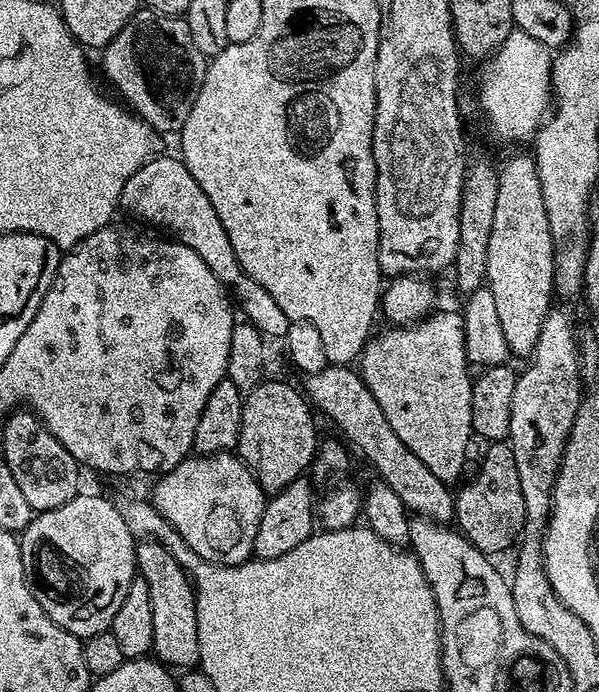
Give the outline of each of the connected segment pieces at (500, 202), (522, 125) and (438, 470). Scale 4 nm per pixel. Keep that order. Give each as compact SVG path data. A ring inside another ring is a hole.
M516 154L506 159L497 171L499 182L498 198L495 200L494 225L491 227L490 242L487 244L487 287L494 294L498 318L505 331L507 345L515 357L529 357L537 346L542 322L552 310L550 298L555 293L553 266L555 244L550 230L549 215L546 214L545 199L542 196L541 180L538 178L533 155Z
M513 30L506 38L506 42L502 42L500 49L483 65L485 68L484 73L480 76L480 104L484 107L485 114L488 115L489 130L498 139L531 141L539 132L554 96L552 91L553 59L553 53L545 48L542 42L530 38L530 34Z
M433 311L415 324L388 326L385 332L377 331L358 357L358 371L378 406L382 406L382 414L386 414L386 422L390 422L394 434L430 466L430 474L453 482L465 475L468 439L474 436L473 377L468 376L463 315L459 311L440 311Z

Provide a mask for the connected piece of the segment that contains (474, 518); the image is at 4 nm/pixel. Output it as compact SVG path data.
M492 442L485 448L488 449L480 460L480 469L473 474L472 480L465 479L459 485L461 488L455 489L454 524L480 552L493 554L506 551L512 543L513 547L521 539L526 520L526 502L522 498L522 482L518 478L512 445Z

